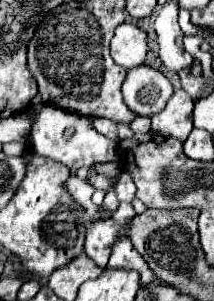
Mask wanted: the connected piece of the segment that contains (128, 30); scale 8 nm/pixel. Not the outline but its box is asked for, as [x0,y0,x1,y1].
[110,23,148,69]

